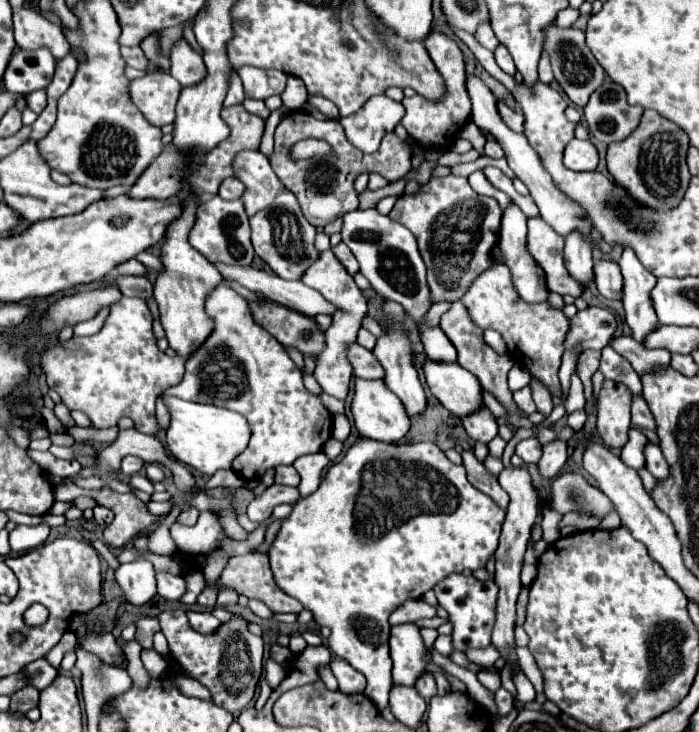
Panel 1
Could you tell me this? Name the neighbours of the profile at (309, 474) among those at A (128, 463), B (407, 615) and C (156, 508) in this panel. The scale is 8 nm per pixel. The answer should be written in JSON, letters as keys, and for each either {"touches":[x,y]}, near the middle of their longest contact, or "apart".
{"A":"apart","B":"apart","C":"apart"}

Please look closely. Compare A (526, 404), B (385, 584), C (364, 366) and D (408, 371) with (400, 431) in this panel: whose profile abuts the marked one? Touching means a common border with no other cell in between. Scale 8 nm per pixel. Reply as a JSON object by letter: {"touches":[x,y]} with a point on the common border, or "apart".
{"A":"apart","B":{"touches":[394,442]},"C":{"touches":[369,378]},"D":{"touches":[397,397]}}

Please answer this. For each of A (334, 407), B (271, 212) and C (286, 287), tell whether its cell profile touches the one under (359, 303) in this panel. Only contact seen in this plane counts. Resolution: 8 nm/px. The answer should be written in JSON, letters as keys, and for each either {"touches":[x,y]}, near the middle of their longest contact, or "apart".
{"A":{"touches":[333,396]},"B":{"touches":[310,266]},"C":{"touches":[322,296]}}

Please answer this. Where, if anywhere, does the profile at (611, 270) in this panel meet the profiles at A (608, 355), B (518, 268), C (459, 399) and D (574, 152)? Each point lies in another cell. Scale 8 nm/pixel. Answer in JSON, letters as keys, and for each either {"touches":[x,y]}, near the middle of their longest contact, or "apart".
{"A":"apart","B":"apart","C":"apart","D":"apart"}

